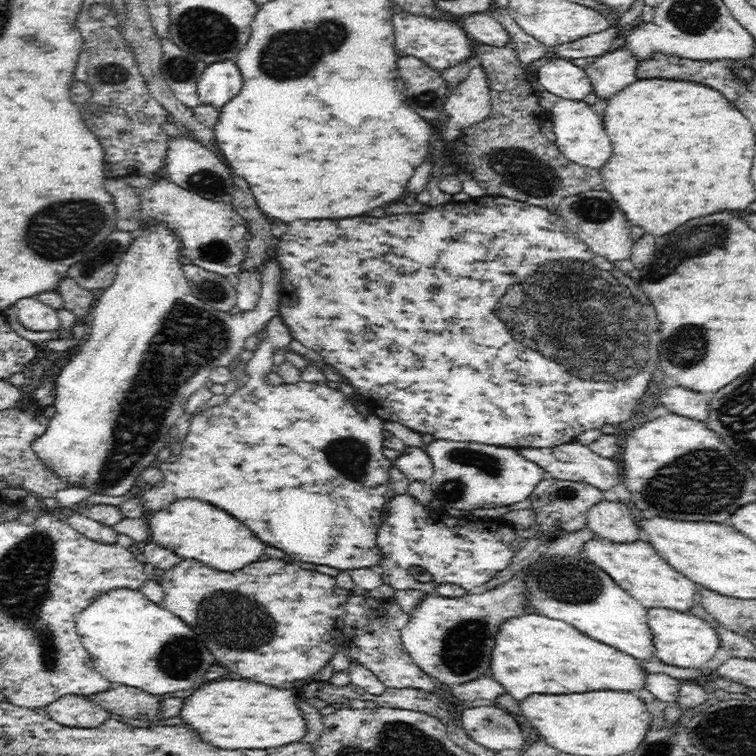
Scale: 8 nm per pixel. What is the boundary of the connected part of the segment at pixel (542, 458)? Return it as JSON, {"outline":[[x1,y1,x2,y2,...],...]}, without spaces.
{"outline":[[578,440,552,448,518,448,518,450,524,458,540,464,549,478,584,482,599,488,601,491,612,490,614,486,622,482,618,464,613,459,599,456,596,452,592,452,589,446,582,445]]}

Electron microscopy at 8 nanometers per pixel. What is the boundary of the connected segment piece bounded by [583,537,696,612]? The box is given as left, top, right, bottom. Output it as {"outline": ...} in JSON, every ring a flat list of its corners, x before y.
{"outline":[[594,537,583,545,584,557,594,562,619,584,619,586,634,597,642,606,651,608,670,608,678,612,688,612,694,604,694,582,676,572,670,564,666,564,648,542,634,540,630,544,616,544,605,538]]}

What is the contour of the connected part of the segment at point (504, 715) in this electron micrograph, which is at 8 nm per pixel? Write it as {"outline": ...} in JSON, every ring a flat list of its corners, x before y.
{"outline":[[496,706,470,707,459,719,466,734,486,748,520,750,526,742,514,716]]}

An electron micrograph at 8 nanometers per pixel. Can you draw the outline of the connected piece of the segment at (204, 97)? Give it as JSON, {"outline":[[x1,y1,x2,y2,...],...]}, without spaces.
{"outline":[[225,60,207,65,197,82,199,101,222,110,243,87,243,78,236,61]]}

